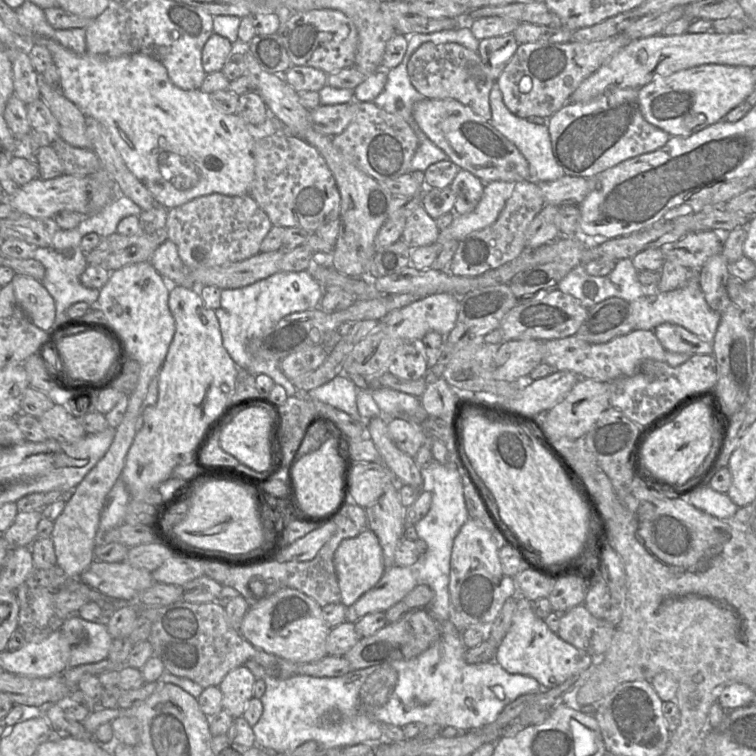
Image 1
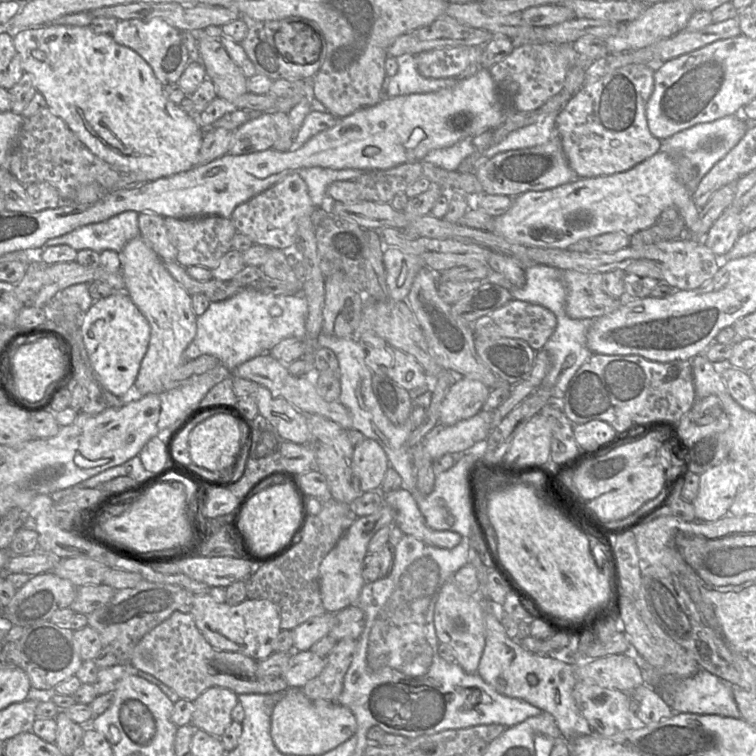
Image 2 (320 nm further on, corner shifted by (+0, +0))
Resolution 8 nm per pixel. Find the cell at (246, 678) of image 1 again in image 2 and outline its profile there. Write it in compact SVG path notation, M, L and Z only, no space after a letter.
M211 687L193 701L191 724L220 738L231 724L231 713L238 702L238 695L231 690Z

